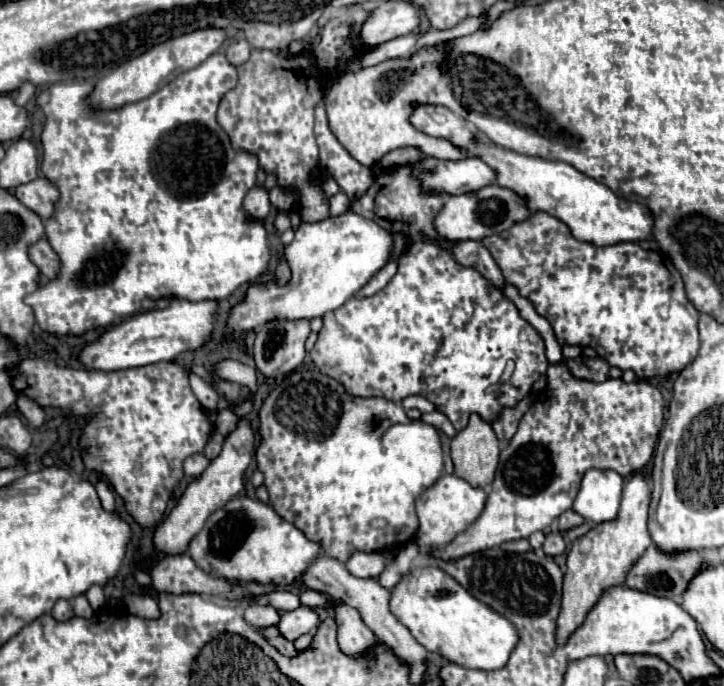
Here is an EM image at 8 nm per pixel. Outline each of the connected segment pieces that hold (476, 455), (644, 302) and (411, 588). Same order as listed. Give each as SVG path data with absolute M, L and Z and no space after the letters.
M471 414L467 428L459 430L451 440L451 458L459 478L475 488L489 486L499 462L499 440L491 424Z
M535 212L523 224L489 236L483 244L493 254L503 278L515 284L519 294L531 300L535 310L551 322L559 344L589 346L611 366L633 370L637 378L681 372L699 354L699 312L687 300L683 278L665 254L643 250L637 242L595 246L575 240L569 226L547 212Z
M437 566L407 572L393 590L391 612L403 626L407 626L411 636L427 652L439 654L445 662L459 664L463 668L499 670L507 664L519 642L517 628L511 620L475 600L467 588Z

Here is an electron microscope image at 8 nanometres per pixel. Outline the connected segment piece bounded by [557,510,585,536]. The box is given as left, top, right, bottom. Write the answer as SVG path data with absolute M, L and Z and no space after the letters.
M567 510L567 512L563 512L563 516L559 516L557 532L559 532L561 536L565 536L567 530L571 530L571 528L575 528L575 526L581 526L583 522L585 522L585 518L583 518L581 514L577 514L577 512L573 512L573 510Z

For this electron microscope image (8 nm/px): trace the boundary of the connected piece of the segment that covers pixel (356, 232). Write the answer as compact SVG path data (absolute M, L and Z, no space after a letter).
M345 212L313 224L301 222L295 230L295 240L283 254L293 272L291 282L285 286L277 286L275 282L251 286L247 298L231 312L227 326L233 334L243 334L273 318L317 318L339 308L393 258L393 234L373 220Z

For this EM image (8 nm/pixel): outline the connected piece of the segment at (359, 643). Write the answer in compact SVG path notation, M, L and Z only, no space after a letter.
M333 602L333 610L339 624L339 646L345 654L359 656L377 644L377 636L365 626L355 608Z

